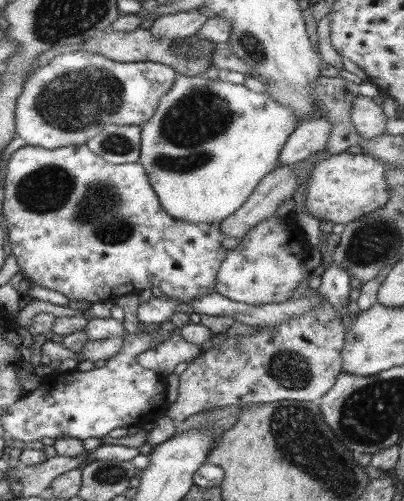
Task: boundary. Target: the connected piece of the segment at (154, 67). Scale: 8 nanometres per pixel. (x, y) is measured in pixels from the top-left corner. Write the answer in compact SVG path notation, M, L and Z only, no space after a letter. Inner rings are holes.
M82 50L59 54L24 81L16 103L16 134L28 146L54 150L86 145L106 124L142 126L178 75L157 62L114 62Z

